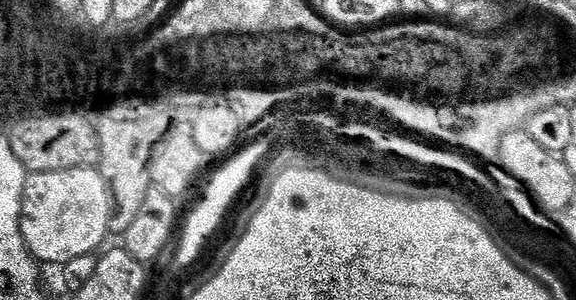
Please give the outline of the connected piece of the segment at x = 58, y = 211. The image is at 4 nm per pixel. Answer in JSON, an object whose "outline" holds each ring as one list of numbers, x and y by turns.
{"outline":[[96,168,60,169,26,176,21,196,21,234,34,261,42,266,60,267,71,263,71,259,79,259,79,255,97,253,106,244,105,237,110,236,109,220,112,217,113,199,103,175]]}

